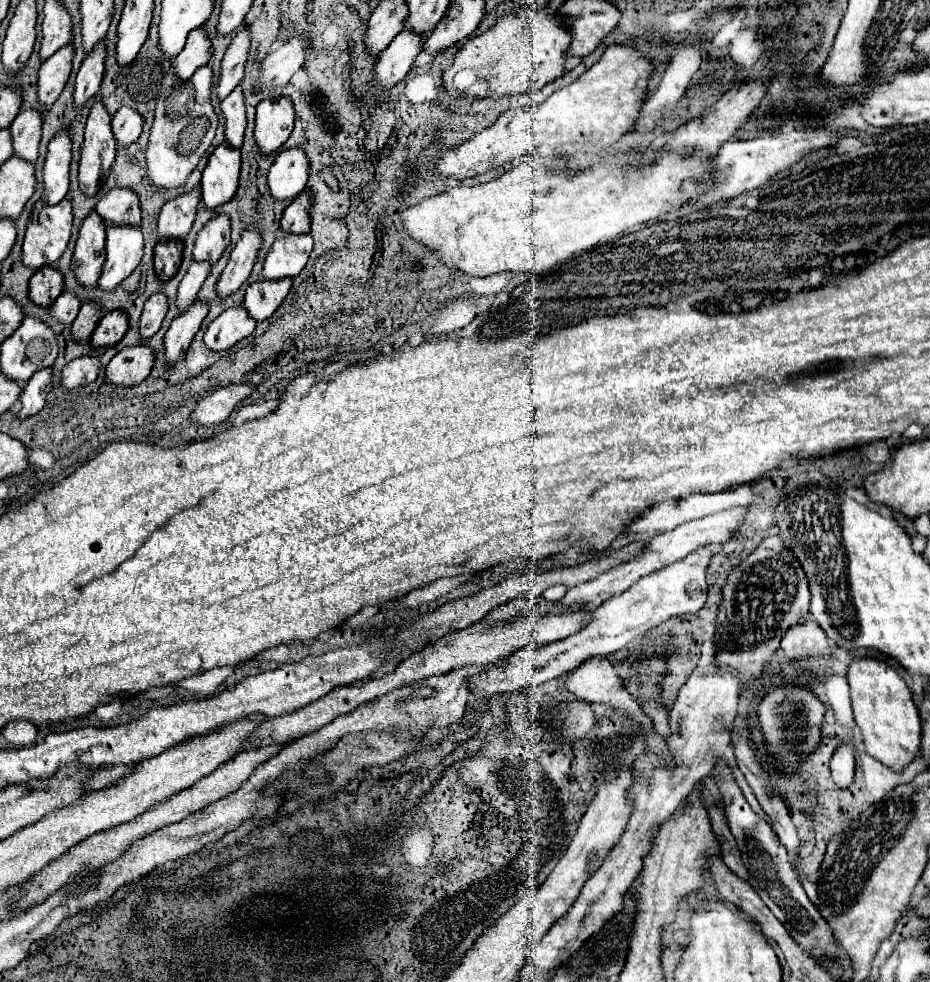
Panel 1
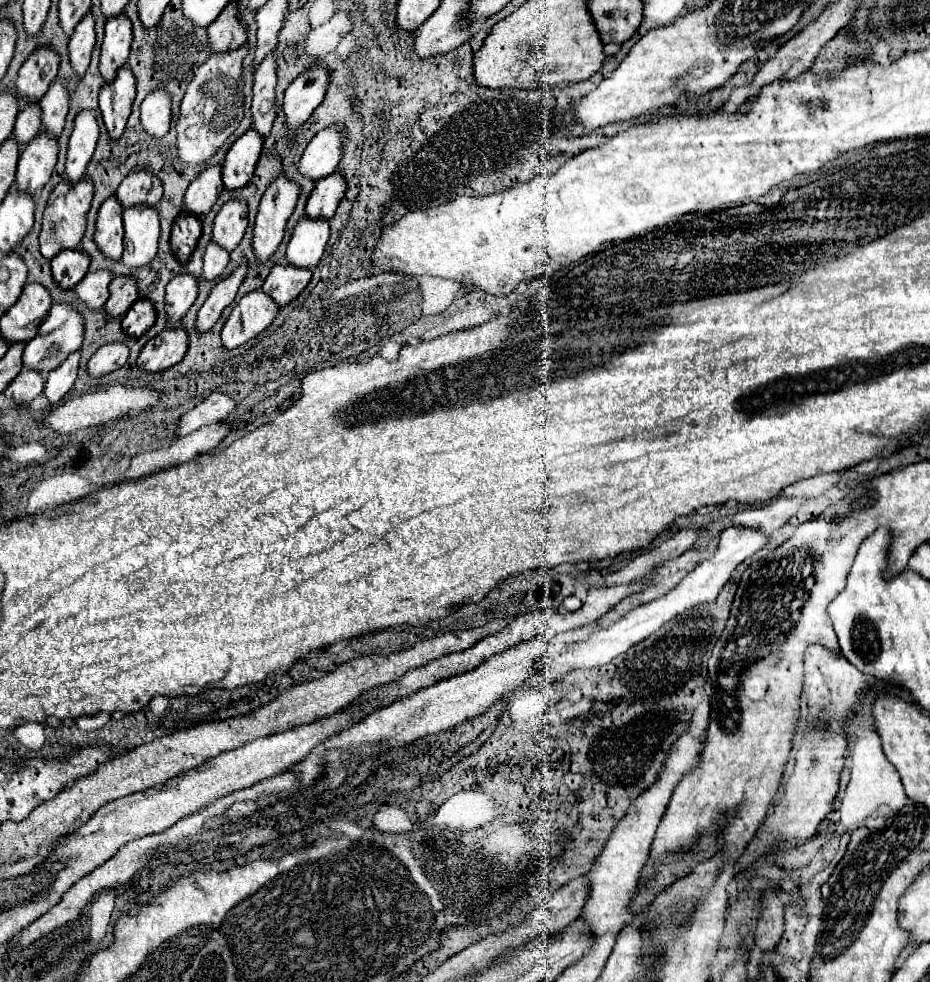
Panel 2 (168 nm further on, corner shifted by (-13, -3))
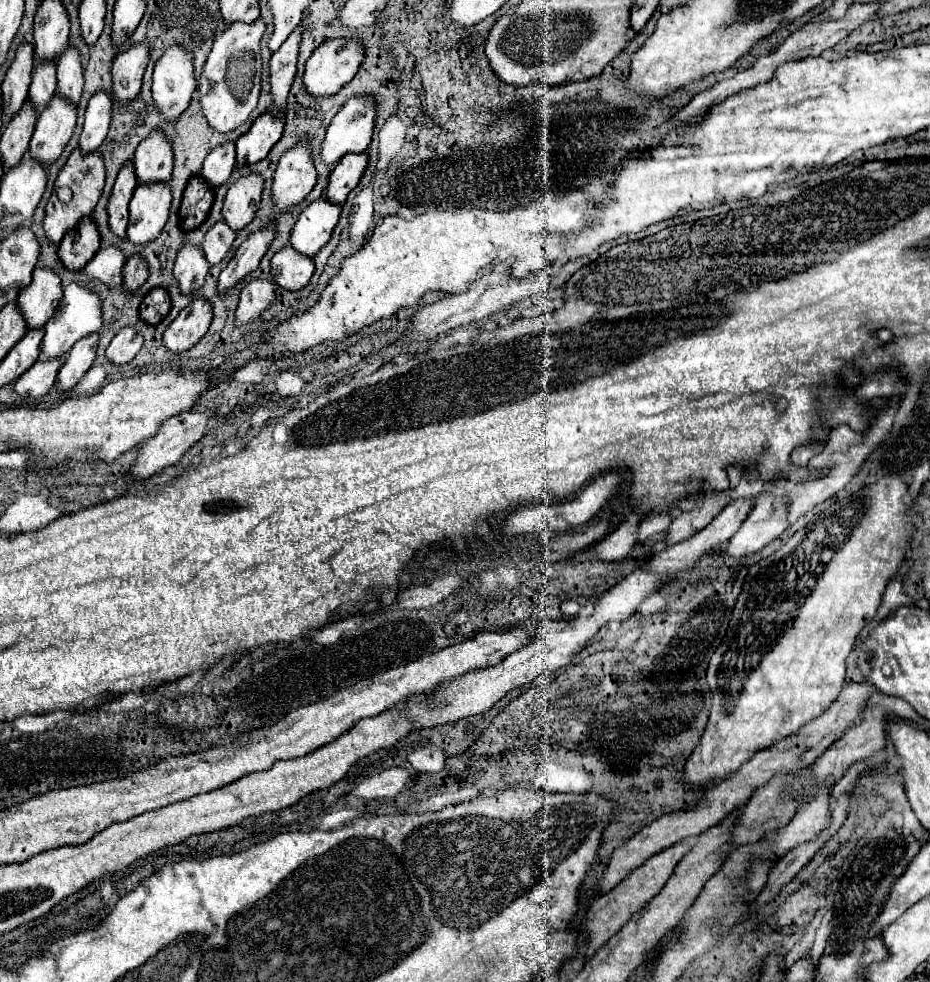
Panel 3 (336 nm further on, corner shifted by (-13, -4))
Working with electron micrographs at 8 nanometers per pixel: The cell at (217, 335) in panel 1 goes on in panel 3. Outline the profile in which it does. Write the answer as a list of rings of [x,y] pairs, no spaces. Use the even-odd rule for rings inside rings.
[[[265,279],[251,281],[243,287],[239,305],[235,311],[235,327],[249,325],[257,321],[265,309],[269,309],[275,303],[275,285]]]

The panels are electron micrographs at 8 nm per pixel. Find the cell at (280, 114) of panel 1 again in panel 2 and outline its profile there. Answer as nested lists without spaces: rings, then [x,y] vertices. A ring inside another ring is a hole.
[[[313,66],[299,74],[285,92],[285,116],[287,128],[297,130],[311,112],[323,102],[329,88],[329,70],[325,66]]]

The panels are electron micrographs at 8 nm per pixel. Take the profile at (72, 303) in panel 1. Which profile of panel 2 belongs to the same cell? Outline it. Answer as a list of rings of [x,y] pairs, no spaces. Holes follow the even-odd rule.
[[[97,270],[91,274],[85,274],[85,278],[75,286],[75,292],[81,302],[85,302],[89,308],[97,310],[105,306],[109,298],[109,282],[113,274],[111,270]]]

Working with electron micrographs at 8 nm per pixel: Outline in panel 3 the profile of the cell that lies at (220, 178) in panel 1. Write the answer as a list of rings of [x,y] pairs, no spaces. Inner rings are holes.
[[[263,113],[255,119],[251,129],[235,141],[237,167],[253,165],[261,161],[263,157],[267,157],[267,153],[271,151],[271,147],[279,141],[283,133],[283,123],[285,123],[283,119],[285,119],[283,115],[281,119],[273,119],[273,115],[269,113]]]

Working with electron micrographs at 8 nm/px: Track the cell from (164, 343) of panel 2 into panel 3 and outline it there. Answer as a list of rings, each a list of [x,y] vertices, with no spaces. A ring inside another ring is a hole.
[[[195,299],[165,329],[163,347],[167,351],[171,351],[171,353],[189,351],[205,335],[205,331],[209,329],[211,319],[213,319],[213,313],[209,311],[209,307],[205,307],[205,301],[203,299]]]

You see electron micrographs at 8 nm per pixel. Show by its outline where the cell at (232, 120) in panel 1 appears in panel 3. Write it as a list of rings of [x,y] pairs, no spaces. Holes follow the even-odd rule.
[[[301,27],[289,35],[289,39],[273,53],[269,61],[269,85],[271,85],[271,107],[269,113],[283,115],[287,105],[287,95],[293,83],[297,65],[297,47],[301,41]]]

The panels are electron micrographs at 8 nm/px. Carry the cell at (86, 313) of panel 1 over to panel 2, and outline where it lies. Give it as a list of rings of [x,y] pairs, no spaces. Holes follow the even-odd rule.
[[[133,276],[113,278],[111,284],[109,284],[109,290],[111,290],[111,296],[109,296],[107,304],[105,304],[105,310],[111,316],[127,314],[127,310],[139,300],[137,284],[133,282]]]

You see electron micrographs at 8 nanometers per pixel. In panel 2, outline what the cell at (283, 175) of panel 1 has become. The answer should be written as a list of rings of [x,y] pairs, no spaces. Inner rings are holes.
[[[339,124],[323,128],[305,148],[305,154],[299,162],[301,174],[309,176],[311,180],[319,180],[333,174],[341,162],[345,138],[345,128]]]

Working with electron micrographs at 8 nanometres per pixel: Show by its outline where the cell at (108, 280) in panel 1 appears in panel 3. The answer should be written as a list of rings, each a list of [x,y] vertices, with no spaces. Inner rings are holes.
[[[167,183],[137,185],[129,203],[127,239],[133,245],[147,245],[165,227],[169,219],[171,195]]]

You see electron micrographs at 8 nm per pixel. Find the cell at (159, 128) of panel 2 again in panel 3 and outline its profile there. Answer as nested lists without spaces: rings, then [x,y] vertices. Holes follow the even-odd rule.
[[[173,45],[163,53],[153,71],[151,93],[155,107],[169,123],[175,123],[187,109],[193,91],[195,77],[189,51]]]

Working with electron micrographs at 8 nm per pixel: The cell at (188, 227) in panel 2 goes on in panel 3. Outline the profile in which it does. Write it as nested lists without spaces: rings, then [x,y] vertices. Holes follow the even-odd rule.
[[[193,177],[187,183],[187,189],[183,193],[183,201],[179,207],[179,223],[185,233],[191,229],[197,229],[209,215],[209,209],[213,205],[213,191],[201,183],[201,177]]]

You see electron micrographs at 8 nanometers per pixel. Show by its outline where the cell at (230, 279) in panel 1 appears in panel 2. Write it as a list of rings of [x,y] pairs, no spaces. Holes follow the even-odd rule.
[[[285,176],[275,178],[269,184],[269,188],[265,190],[261,204],[259,204],[255,230],[253,230],[253,234],[255,234],[253,248],[261,262],[269,260],[269,256],[281,244],[283,234],[285,234],[285,224],[295,210],[299,194],[301,194],[301,190],[299,190],[297,182],[293,182]]]

